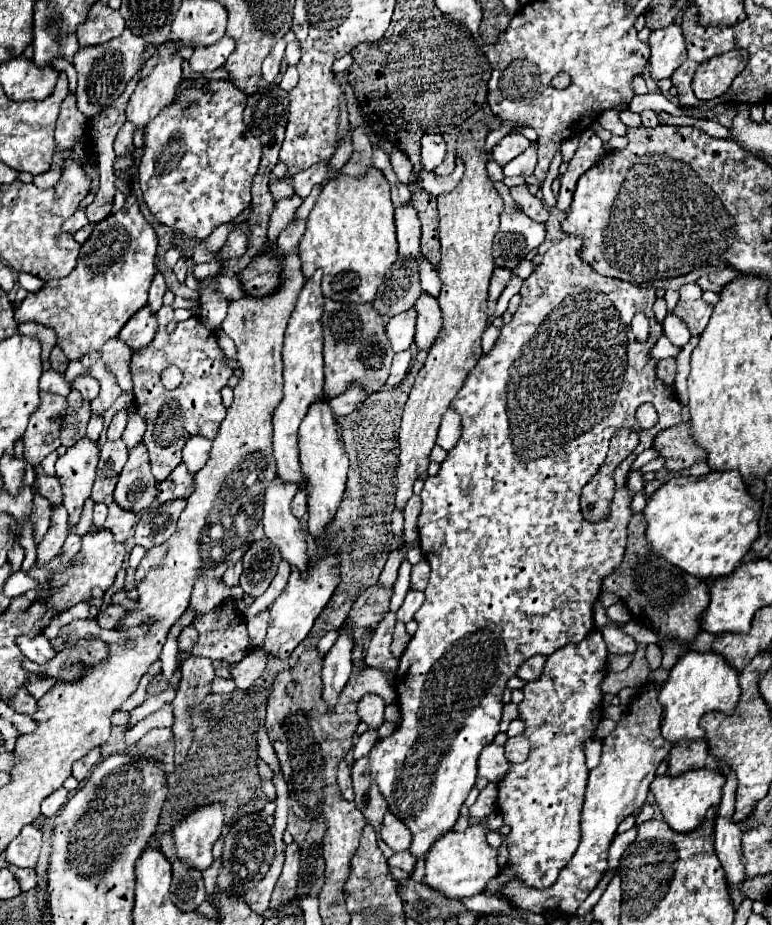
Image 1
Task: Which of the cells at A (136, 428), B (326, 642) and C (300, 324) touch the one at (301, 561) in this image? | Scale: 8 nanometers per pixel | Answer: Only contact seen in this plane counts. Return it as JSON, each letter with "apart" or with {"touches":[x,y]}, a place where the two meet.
{"A":"apart","B":"apart","C":{"touches":[287,482]}}

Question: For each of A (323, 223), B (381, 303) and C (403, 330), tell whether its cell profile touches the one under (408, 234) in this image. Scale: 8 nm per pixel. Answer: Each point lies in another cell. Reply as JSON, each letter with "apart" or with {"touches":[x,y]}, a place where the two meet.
{"A":{"touches":[396,234]},"B":{"touches":[407,259]},"C":"apart"}

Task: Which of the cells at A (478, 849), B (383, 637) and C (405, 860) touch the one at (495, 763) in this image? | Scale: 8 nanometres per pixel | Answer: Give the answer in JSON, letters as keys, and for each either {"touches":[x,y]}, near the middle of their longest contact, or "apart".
{"A":"apart","B":"apart","C":"apart"}

